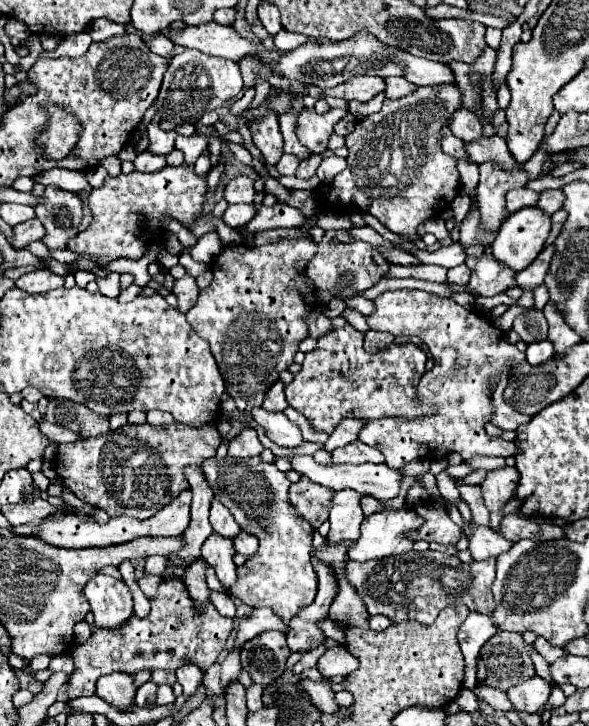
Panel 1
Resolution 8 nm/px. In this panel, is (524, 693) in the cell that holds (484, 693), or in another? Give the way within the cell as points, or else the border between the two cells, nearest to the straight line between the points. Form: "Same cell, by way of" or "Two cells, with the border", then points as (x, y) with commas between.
Two cells, with the border (506, 691), (507, 696), (509, 697), (509, 700), (511, 701), (511, 704), (513, 705), (514, 709)

